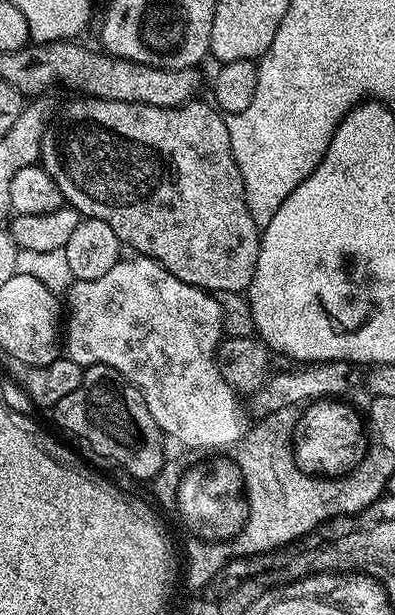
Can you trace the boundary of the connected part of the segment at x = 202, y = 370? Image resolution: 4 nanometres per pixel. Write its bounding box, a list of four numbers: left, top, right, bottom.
[65,257,245,452]

